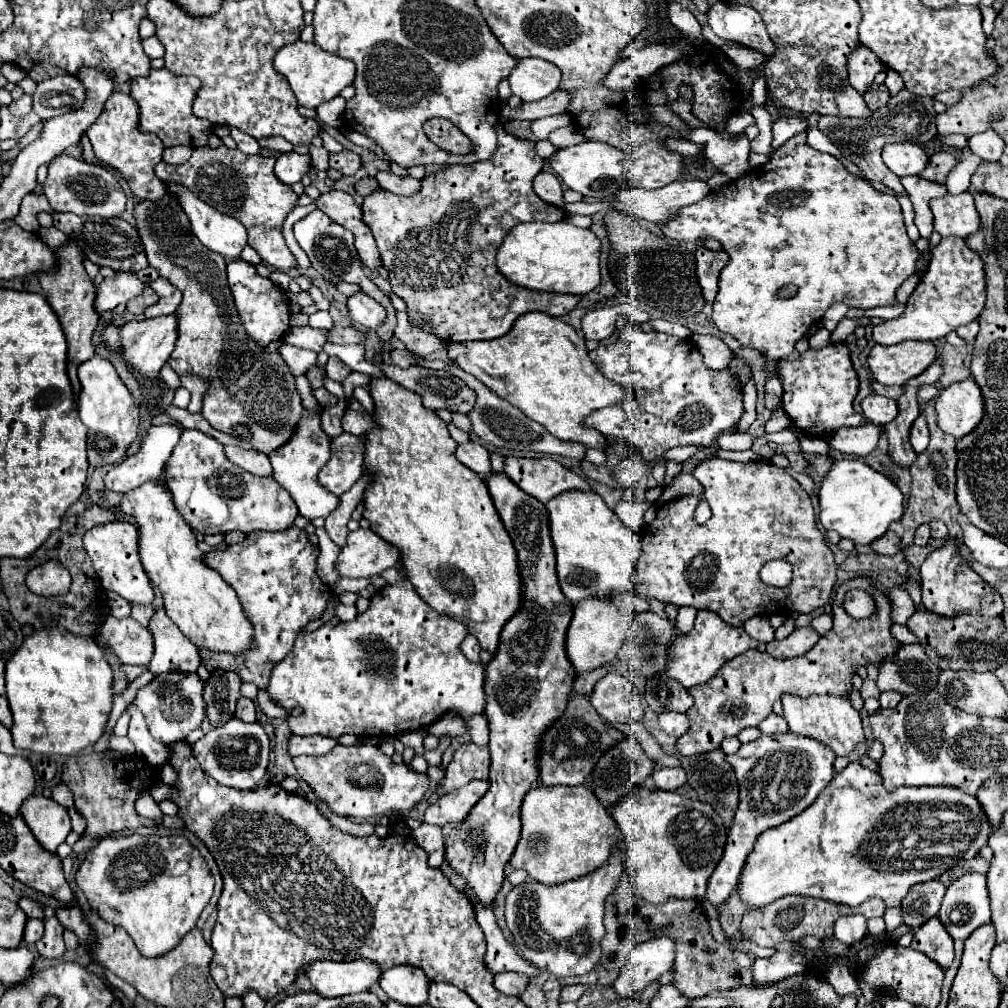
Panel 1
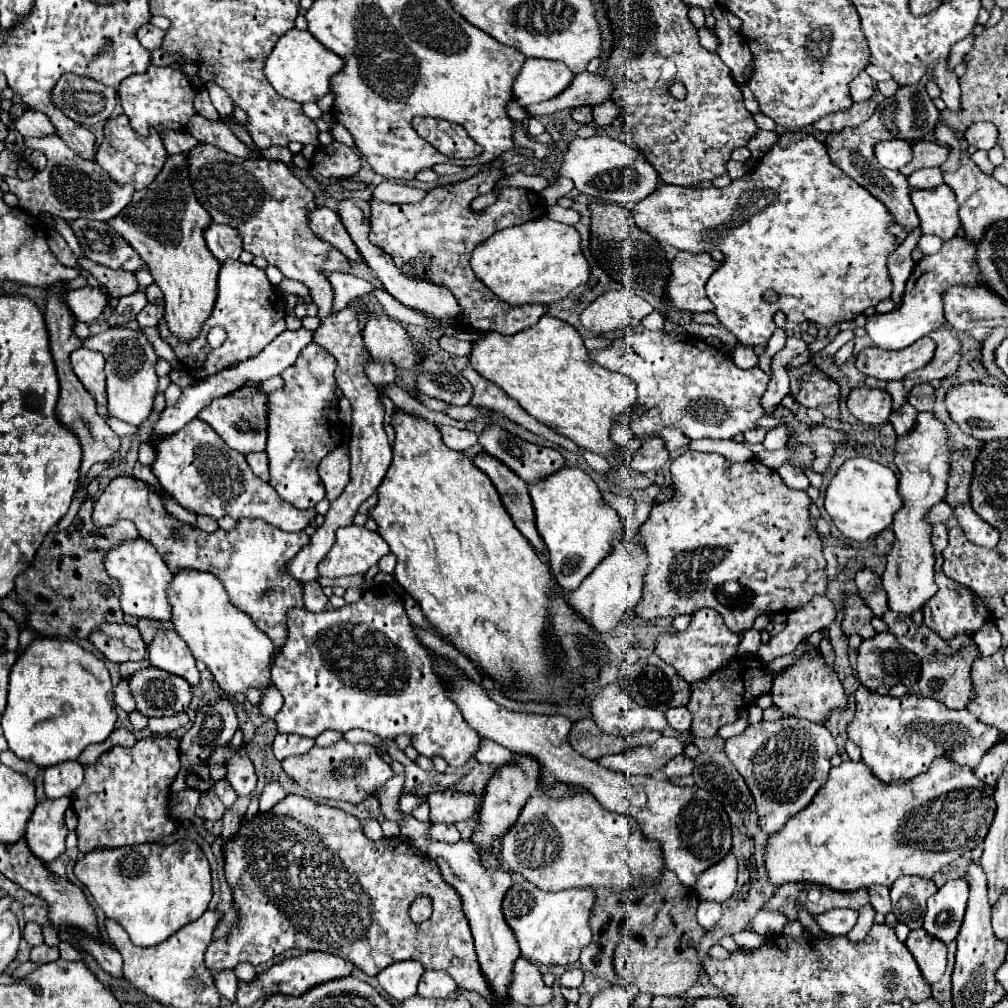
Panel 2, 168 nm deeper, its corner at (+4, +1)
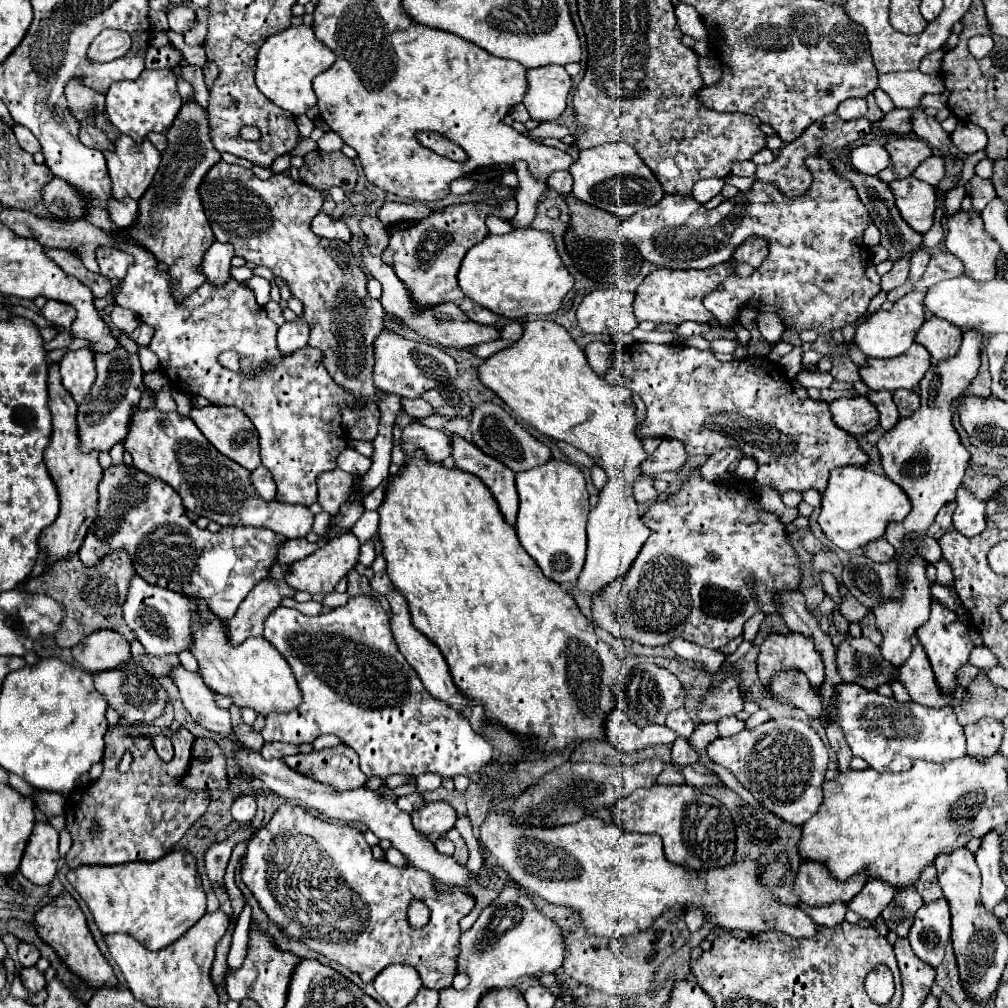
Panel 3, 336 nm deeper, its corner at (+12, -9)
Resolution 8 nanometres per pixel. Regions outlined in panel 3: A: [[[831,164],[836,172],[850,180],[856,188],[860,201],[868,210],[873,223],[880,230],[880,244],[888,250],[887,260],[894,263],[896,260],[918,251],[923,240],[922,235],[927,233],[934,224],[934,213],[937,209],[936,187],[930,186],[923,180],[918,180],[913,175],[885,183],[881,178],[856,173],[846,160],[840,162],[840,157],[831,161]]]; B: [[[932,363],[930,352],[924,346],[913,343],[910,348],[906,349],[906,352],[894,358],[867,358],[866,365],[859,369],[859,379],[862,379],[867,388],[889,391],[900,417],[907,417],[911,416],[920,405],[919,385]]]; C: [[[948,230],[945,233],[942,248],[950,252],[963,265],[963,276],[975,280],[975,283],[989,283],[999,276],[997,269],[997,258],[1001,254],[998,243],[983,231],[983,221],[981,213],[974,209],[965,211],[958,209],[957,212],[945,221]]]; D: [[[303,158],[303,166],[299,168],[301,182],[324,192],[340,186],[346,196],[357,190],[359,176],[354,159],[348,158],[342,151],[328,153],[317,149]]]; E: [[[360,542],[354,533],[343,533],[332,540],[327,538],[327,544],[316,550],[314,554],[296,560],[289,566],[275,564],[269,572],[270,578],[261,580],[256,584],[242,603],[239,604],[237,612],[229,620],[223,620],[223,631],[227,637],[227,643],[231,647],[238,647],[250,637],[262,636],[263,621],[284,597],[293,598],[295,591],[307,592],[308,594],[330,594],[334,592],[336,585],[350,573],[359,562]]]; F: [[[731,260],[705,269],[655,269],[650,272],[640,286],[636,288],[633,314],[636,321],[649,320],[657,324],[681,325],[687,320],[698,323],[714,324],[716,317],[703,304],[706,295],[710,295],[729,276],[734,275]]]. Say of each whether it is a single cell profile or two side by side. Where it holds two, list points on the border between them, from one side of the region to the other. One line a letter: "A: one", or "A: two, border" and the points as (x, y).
A: two, border (888, 183), (890, 193), (893, 196), (894, 207), (898, 214), (915, 231), (922, 234)
B: two, border (917, 390), (898, 388), (890, 392)
C: one
D: one
E: two, border (288, 566), (284, 571), (284, 579), (285, 583), (294, 591)
F: one

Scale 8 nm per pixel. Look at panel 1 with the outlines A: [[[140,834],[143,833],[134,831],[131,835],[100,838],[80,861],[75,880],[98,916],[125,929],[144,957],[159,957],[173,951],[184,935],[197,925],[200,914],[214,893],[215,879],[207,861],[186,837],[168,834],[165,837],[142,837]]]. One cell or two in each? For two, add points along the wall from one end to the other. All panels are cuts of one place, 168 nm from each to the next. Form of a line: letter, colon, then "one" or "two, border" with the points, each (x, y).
A: one

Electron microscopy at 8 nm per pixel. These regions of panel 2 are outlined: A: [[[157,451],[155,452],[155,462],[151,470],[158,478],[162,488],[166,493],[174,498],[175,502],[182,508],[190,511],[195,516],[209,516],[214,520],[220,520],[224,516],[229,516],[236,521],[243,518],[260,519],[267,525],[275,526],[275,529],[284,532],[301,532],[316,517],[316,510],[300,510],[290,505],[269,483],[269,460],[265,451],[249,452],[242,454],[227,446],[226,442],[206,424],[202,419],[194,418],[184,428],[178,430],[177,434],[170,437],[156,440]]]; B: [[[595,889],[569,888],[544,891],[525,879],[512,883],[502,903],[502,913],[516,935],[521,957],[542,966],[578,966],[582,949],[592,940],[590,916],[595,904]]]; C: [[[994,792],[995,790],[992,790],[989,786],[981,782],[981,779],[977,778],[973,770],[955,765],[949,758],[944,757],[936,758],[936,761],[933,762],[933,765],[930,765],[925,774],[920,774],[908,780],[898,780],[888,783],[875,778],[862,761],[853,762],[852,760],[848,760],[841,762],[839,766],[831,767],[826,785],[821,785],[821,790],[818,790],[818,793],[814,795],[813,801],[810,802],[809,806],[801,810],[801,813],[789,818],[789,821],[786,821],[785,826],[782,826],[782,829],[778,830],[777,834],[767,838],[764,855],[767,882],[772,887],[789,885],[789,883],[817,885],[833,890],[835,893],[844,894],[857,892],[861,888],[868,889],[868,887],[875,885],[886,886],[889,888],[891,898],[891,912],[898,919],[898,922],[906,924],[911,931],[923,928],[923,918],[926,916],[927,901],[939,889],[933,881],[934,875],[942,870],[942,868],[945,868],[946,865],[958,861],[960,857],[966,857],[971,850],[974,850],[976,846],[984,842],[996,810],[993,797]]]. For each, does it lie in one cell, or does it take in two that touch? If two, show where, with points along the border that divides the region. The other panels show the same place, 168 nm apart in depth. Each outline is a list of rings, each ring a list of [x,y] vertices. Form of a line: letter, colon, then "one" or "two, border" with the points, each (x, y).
A: two, border (245, 455), (246, 465), (258, 477), (268, 481)
B: one
C: two, border (932, 879), (920, 875), (903, 876), (889, 889)

